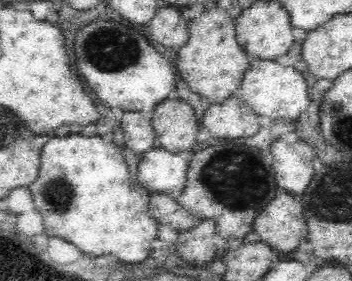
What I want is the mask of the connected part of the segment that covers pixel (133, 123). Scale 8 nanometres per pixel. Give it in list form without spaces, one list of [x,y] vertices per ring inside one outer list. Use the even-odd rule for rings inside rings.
[[[123,112],[119,132],[125,136],[125,146],[137,154],[143,154],[153,148],[155,133],[149,115],[141,112]]]

